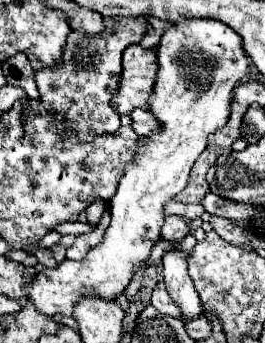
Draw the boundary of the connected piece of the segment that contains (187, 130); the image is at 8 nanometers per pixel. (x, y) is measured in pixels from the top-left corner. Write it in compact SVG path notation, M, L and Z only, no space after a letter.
M183 19L171 23L163 33L157 49L157 81L153 87L153 97L149 97L149 111L161 123L161 131L143 135L137 139L137 157L133 157L131 165L125 165L125 175L119 181L119 189L109 201L111 223L103 235L101 245L93 247L81 261L65 259L55 269L43 269L35 281L27 287L27 299L47 315L67 315L71 317L73 307L81 297L101 297L101 299L117 299L131 283L137 273L137 267L147 263L151 257L153 245L161 239L161 227L165 223L165 205L187 187L189 171L193 163L199 159L203 149L207 147L207 137L221 129L227 123L233 89L247 75L249 59L241 47L241 37L221 21L215 19Z

